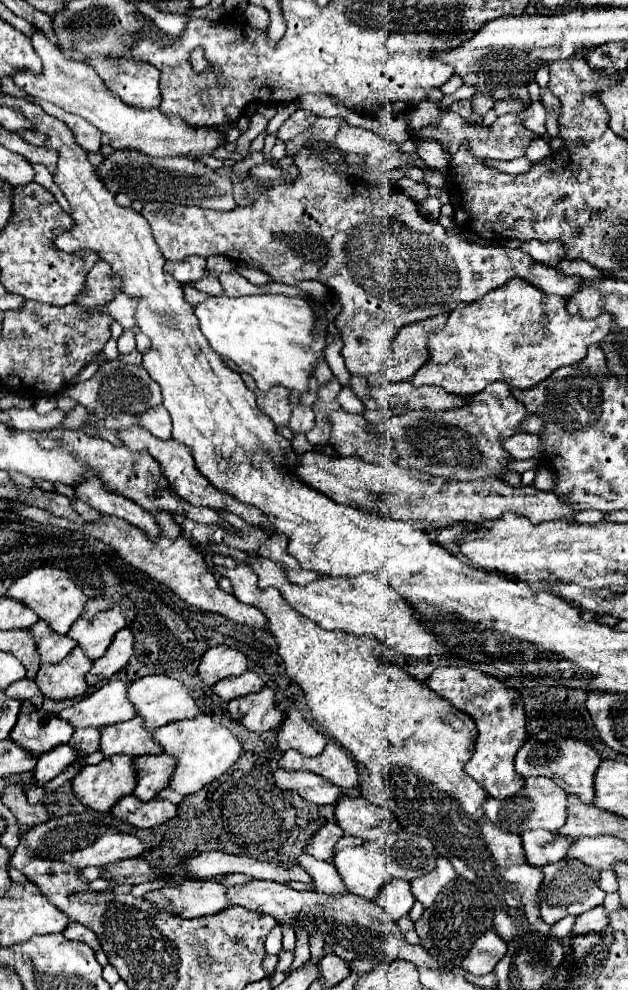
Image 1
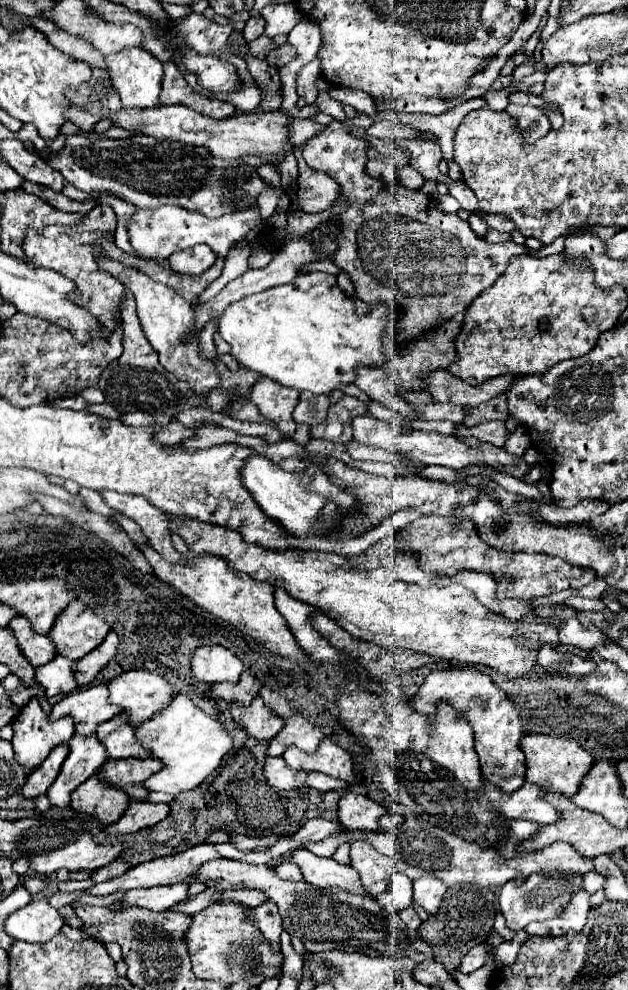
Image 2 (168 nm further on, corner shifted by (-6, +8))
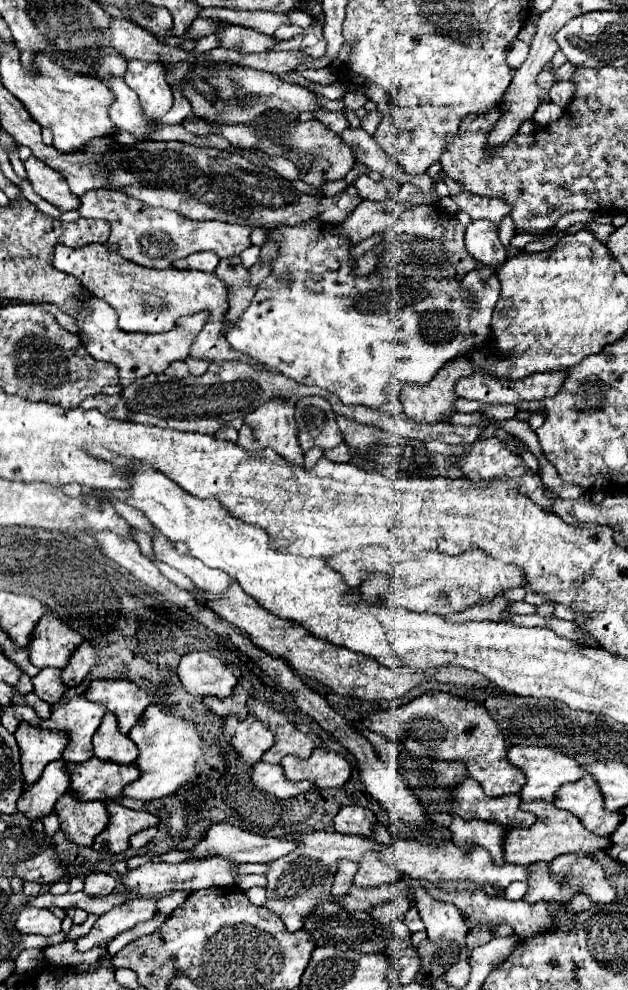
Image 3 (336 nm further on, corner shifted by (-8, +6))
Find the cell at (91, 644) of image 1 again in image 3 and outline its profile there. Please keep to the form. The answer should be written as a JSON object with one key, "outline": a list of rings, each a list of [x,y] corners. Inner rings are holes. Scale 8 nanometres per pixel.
{"outline":[[[48,612],[36,626],[36,640],[32,640],[32,644],[28,646],[32,664],[36,664],[38,668],[64,668],[82,642],[86,642],[86,638],[78,630],[74,630],[58,614],[50,616]]]}

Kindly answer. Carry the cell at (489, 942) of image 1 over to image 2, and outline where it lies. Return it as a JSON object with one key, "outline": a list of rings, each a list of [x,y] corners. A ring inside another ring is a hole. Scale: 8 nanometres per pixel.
{"outline":[[[486,944],[474,946],[474,948],[462,958],[458,970],[460,970],[462,974],[470,974],[470,972],[478,970],[478,968],[484,966],[484,962],[486,962],[486,952],[488,952],[488,946],[486,946]]]}

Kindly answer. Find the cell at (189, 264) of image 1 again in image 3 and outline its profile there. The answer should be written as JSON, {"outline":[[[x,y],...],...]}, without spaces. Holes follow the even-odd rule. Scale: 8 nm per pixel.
{"outline":[[[196,252],[192,256],[186,256],[182,260],[176,260],[176,268],[180,270],[202,270],[202,272],[214,272],[218,264],[218,256],[214,252]]]}

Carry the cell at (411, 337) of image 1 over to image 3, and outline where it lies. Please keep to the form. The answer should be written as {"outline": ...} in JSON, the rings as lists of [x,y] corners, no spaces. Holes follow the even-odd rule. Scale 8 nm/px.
{"outline":[[[456,356],[444,364],[428,384],[404,384],[400,392],[404,412],[416,422],[440,422],[444,414],[456,412],[452,408],[452,388],[456,380],[472,372],[474,368],[468,364],[466,356]]]}

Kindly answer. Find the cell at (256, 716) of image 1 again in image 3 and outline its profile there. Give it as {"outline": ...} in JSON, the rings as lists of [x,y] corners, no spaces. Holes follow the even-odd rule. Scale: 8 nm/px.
{"outline":[[[248,714],[244,720],[228,716],[224,722],[224,736],[248,764],[258,762],[262,754],[270,750],[276,742],[272,730],[252,714]]]}

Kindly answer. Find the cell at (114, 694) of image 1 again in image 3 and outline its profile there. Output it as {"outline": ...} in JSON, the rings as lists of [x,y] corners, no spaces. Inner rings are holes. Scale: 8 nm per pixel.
{"outline":[[[74,696],[68,702],[56,706],[48,720],[40,722],[40,728],[46,730],[64,730],[68,732],[68,748],[64,756],[68,762],[82,764],[92,758],[92,736],[98,730],[106,706],[100,702],[90,702],[86,696]]]}

